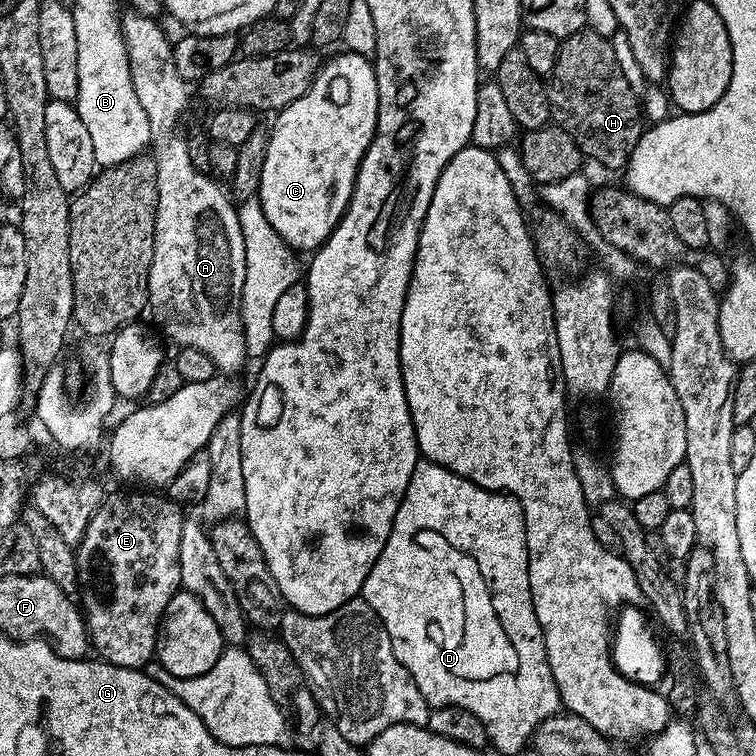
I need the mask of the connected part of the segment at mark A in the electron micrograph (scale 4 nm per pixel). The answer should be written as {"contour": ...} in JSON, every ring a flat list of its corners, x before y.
{"contour":[[139,14,125,15,121,21,121,28,126,42,126,50,128,54,128,65,130,66,130,78,134,82,134,92,138,94,138,102,142,106,142,110,146,113,147,121,150,122,149,140,152,158,156,161,156,181,158,182,158,210,156,211,156,245,154,246,154,258,150,262,150,270,148,271,148,308,150,316,160,323,160,328,176,343,176,346,185,348,193,348,194,350,202,350,202,354,206,354,210,358,210,362,214,362,217,373,220,374,236,374,232,372,240,372,244,368,244,360,249,359,248,347,246,346,246,338,244,337,244,320,240,316,240,303,242,302,242,294,244,293,244,283,246,282,246,246,242,238,242,226,238,226,238,214,236,213,237,205,230,199,229,193,223,192,221,185,207,171,198,170,192,156,189,153,190,148,187,140,180,132,180,120,184,112,188,108,188,88,189,81,178,78,178,70,174,67,174,54,172,53,173,41,168,40,168,36,162,29,156,25,155,19,142,16]]}

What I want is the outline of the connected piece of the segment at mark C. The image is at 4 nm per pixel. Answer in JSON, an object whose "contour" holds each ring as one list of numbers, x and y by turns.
{"contour":[[344,50,341,53,321,67,316,81,306,94,302,94,302,98,275,113,273,120,276,121,270,124,266,162,262,166,258,193,262,210,280,237,294,250,305,254,321,248,344,217,352,188,356,185,356,172,370,142,376,137,378,82,373,61,356,52]]}

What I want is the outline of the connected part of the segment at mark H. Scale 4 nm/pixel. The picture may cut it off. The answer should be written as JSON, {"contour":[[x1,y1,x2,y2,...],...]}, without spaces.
{"contour":[[585,26,578,34,570,34,560,42,558,62,554,62,552,75,547,77,548,97,546,103,551,119,568,131,585,157,597,160,604,168,623,170,628,166,634,146,638,146,640,136,646,127,646,117,642,111,642,100,637,89,626,82,622,70,618,70,618,58,614,58,611,39]]}

